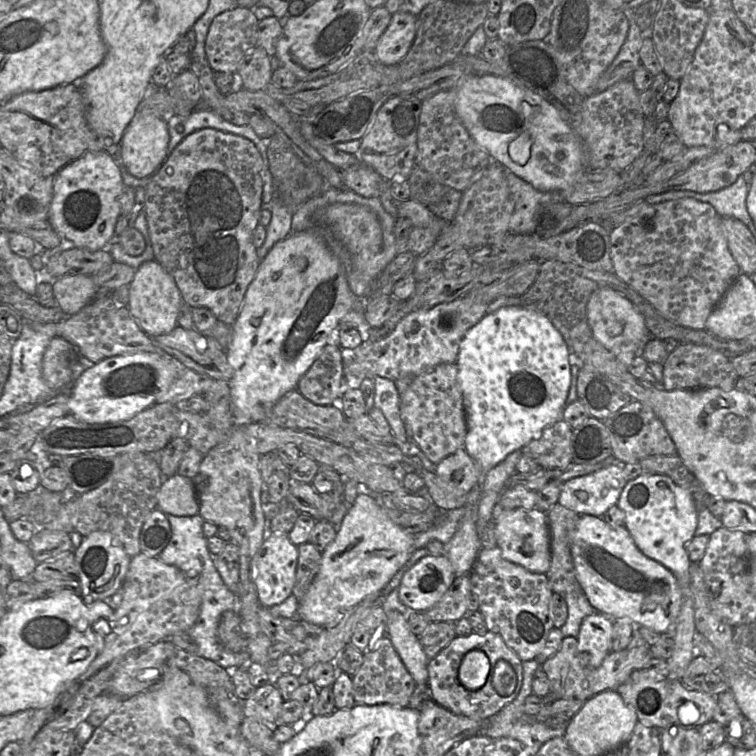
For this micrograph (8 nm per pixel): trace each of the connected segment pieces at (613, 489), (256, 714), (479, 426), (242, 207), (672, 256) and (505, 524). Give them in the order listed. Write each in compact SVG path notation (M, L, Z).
M614 462L596 472L564 482L558 502L579 515L602 517L610 507L617 505L627 482L623 472L623 465Z
M275 684L257 688L254 694L243 702L244 717L260 720L274 726L282 709L284 699Z
M522 305L503 306L486 314L465 333L455 363L467 424L464 448L478 464L482 475L486 476L509 454L537 438L544 428L563 419L571 384L570 349L544 314Z
M211 128L195 131L185 137L168 155L158 171L150 176L150 180L145 187L144 211L155 260L174 278L183 303L191 308L208 308L218 320L229 325L233 325L236 321L246 291L254 280L261 262L257 255L257 249L253 244L253 233L259 224L262 189L262 157L254 143L247 138Z
M681 198L671 201L665 201L656 204L649 204L644 201L644 206L633 217L626 218L624 222L613 226L609 230L610 239L610 256L613 264L613 272L623 282L636 290L643 298L645 298L663 317L672 323L691 329L706 329L706 321L720 302L726 291L741 273L740 267L734 260L725 239L722 228L722 217L717 213L715 208L705 202L698 201L693 198Z
M516 508L494 521L497 546L502 551L502 557L512 563L523 566L531 572L547 574L551 566L550 531L547 512L538 508Z

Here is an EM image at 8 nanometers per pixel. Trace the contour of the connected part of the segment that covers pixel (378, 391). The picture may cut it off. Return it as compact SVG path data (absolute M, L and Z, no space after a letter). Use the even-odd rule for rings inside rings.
M375 377L375 407L380 409L388 421L397 441L412 444L412 436L406 428L400 412L400 394L394 381Z

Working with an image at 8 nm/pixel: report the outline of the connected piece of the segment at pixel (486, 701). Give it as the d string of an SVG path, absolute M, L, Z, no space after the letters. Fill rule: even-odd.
M489 630L483 635L473 632L468 636L456 636L428 662L428 686L431 690L431 699L456 715L466 716L474 720L487 720L497 714L517 697L522 683L522 660L506 645L499 634ZM475 649L483 651L488 656L490 673L482 688L471 691L460 682L459 668L463 657Z

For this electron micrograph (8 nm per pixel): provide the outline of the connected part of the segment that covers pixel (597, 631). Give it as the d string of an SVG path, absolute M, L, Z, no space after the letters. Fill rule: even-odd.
M601 613L587 616L581 624L578 650L582 665L598 668L611 652L613 621Z

